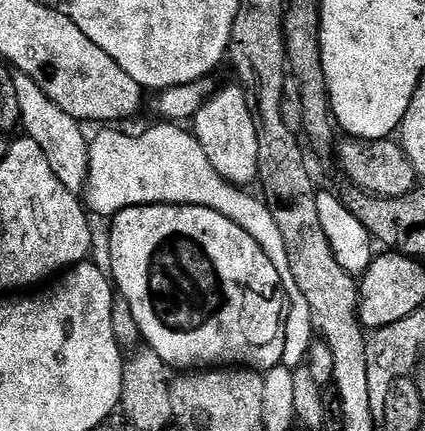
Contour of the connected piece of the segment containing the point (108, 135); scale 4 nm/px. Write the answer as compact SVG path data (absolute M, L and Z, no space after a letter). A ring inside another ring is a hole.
M159 123L153 129L148 129L145 133L140 133L137 137L131 137L128 133L119 133L119 128L104 127L100 134L95 138L91 138L88 147L88 184L86 186L86 205L93 214L101 213L105 219L111 219L116 214L122 212L123 209L129 209L135 205L201 205L202 207L210 207L210 211L218 211L218 215L226 215L226 219L230 219L234 223L238 223L238 227L242 227L242 231L246 231L246 235L250 235L254 239L254 243L258 243L258 247L262 247L262 251L266 251L266 259L270 259L270 263L274 263L274 271L278 271L278 279L282 279L282 287L284 288L284 296L286 298L286 316L284 319L284 330L286 331L286 347L282 347L281 365L285 365L288 369L299 369L308 360L308 352L314 340L314 330L312 327L312 316L310 315L310 306L306 304L306 295L302 295L302 291L298 291L298 283L294 283L294 275L290 271L290 259L286 255L286 242L282 240L282 231L278 231L278 223L274 223L274 215L269 211L268 206L264 204L259 196L251 197L248 191L243 188L229 185L224 178L218 175L218 171L214 171L214 167L210 163L210 159L206 159L206 151L202 151L202 143L198 143L195 132L186 130L176 123Z

